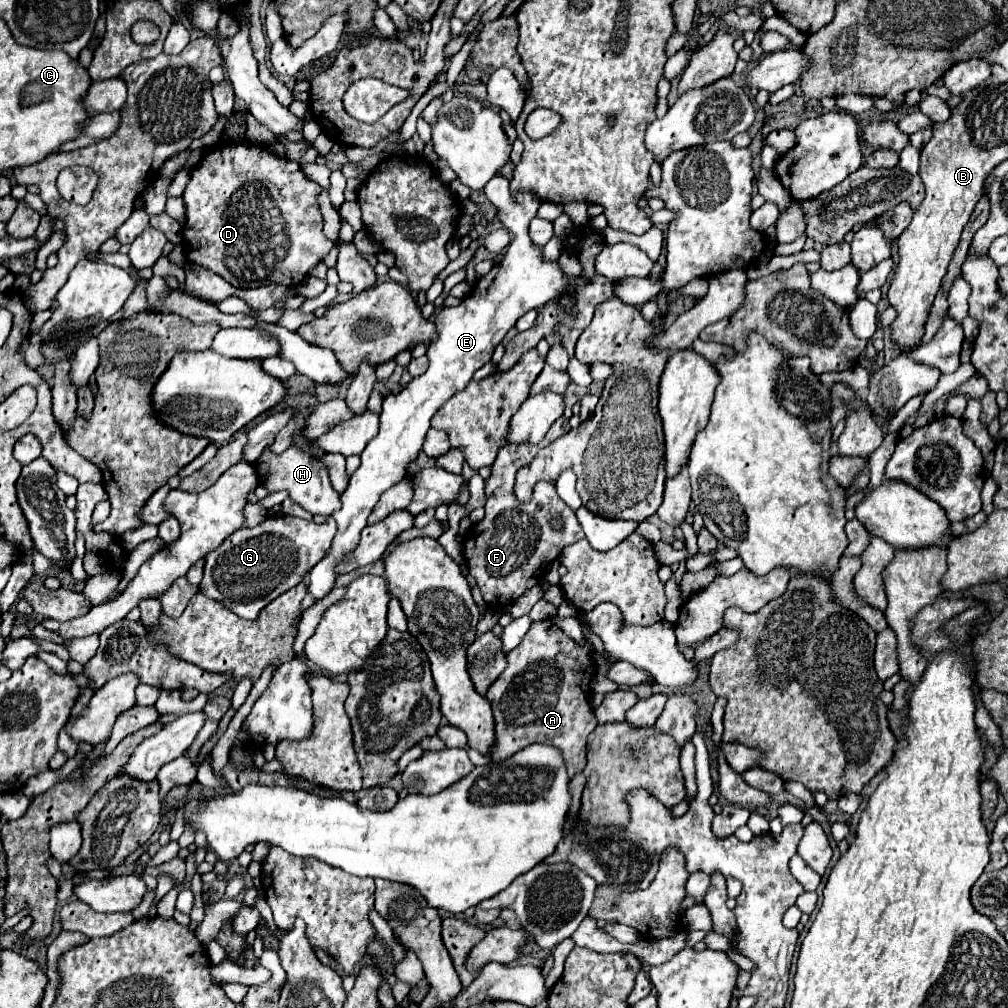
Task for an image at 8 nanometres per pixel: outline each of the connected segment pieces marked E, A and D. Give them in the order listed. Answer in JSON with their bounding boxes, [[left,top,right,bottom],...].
[[308,174,570,600],[486,619,598,778],[182,142,332,288]]

